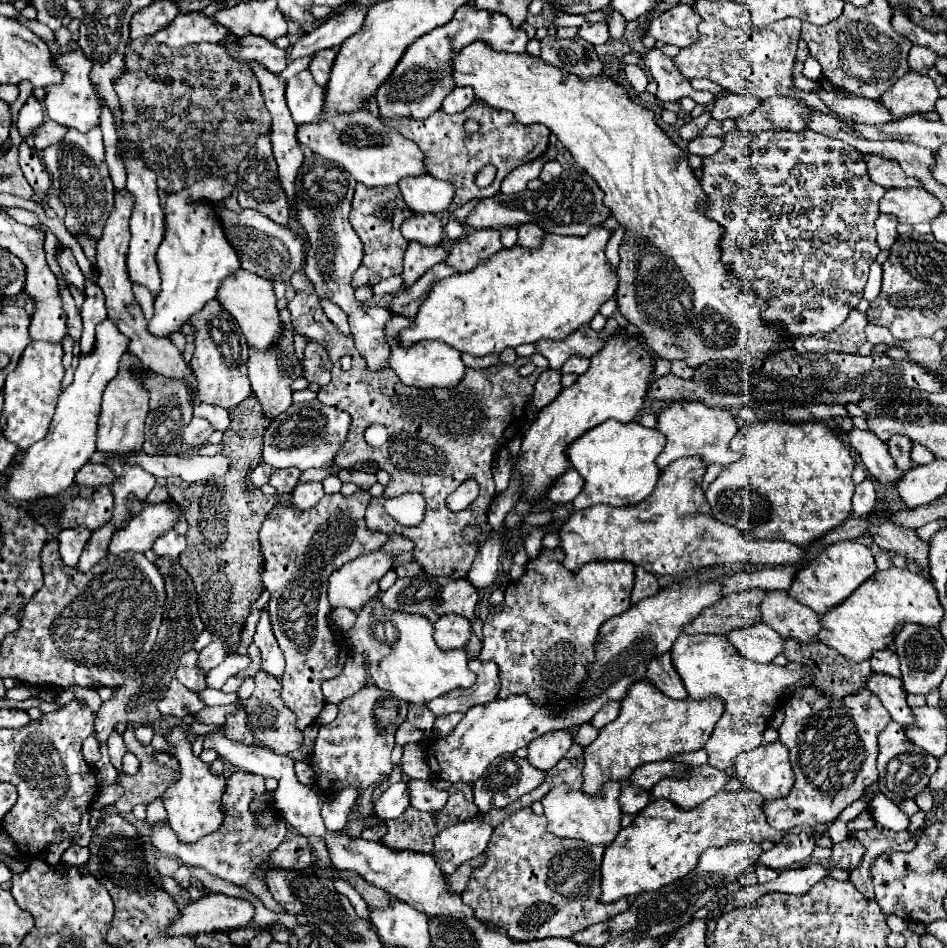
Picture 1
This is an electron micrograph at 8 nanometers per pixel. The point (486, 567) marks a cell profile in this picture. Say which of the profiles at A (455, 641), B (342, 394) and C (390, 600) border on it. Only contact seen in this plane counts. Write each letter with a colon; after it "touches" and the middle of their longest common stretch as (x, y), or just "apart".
A: apart
B: touches (477, 553)
C: touches (473, 585)

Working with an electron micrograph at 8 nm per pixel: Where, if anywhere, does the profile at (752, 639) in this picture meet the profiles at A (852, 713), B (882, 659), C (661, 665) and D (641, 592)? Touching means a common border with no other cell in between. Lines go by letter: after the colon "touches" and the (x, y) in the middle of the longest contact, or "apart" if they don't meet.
A: apart
B: apart
C: apart
D: apart

